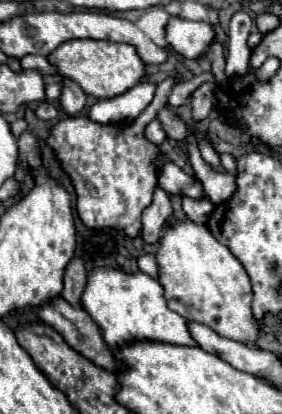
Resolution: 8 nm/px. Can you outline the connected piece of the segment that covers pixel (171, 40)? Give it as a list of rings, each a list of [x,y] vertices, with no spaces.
[[[170,16],[166,24],[168,44],[194,44],[198,48],[208,48],[214,40],[214,28],[208,22],[192,22],[178,16]]]

